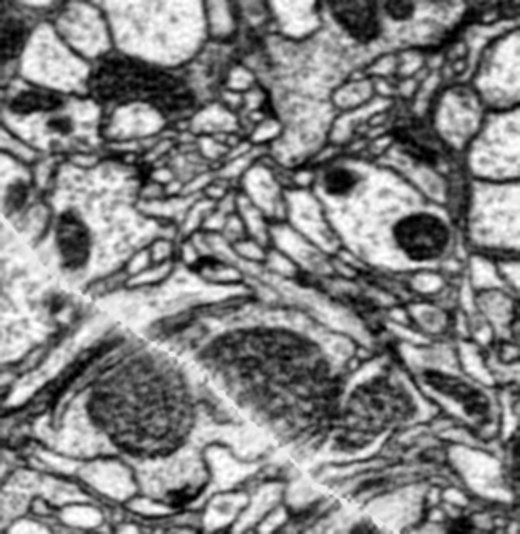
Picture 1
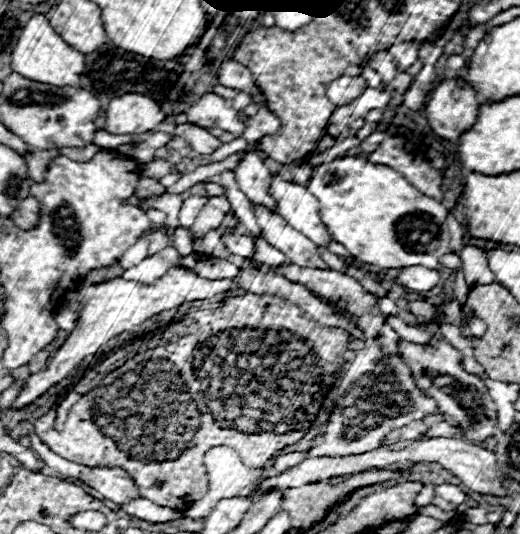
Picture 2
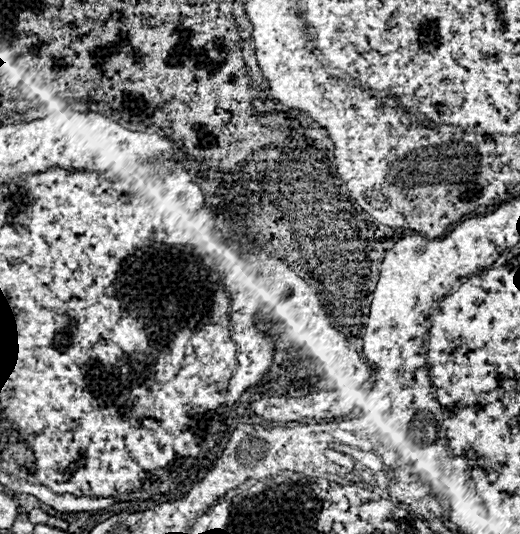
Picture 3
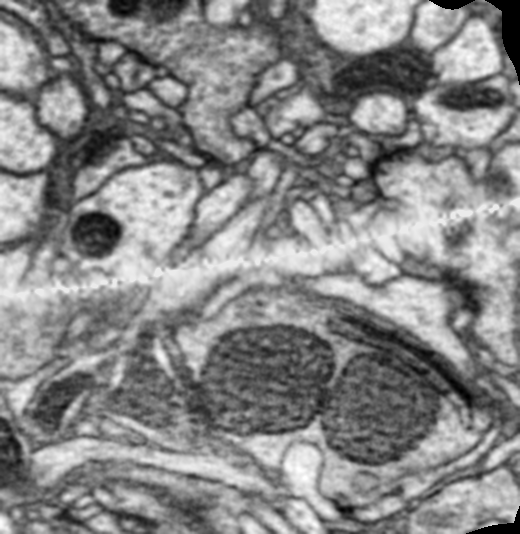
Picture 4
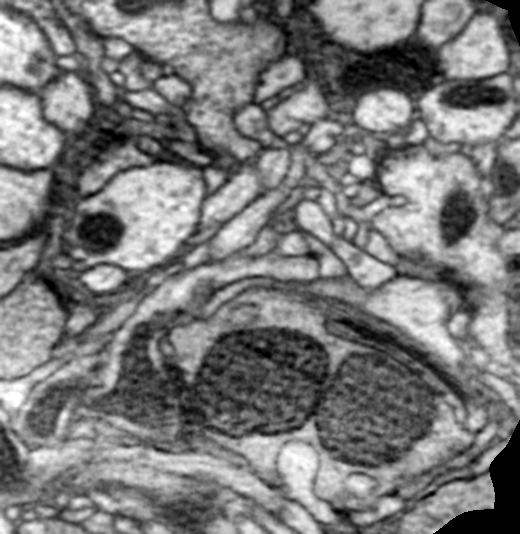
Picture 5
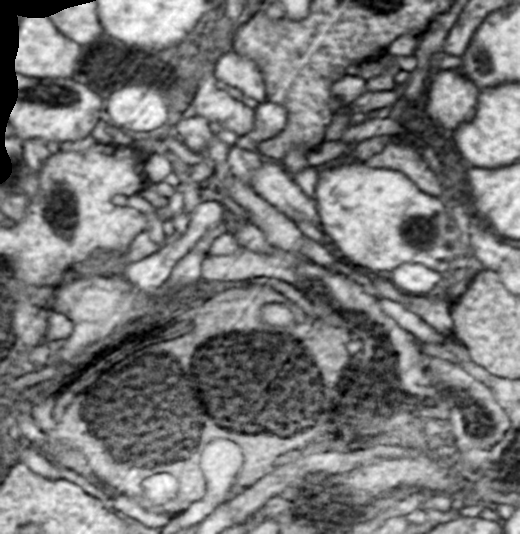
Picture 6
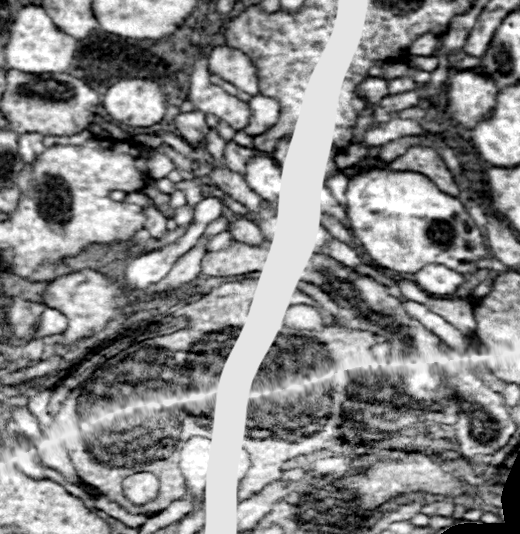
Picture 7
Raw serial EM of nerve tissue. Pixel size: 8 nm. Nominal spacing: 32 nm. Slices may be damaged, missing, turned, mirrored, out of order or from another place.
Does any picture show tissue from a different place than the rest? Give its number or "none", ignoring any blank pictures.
3

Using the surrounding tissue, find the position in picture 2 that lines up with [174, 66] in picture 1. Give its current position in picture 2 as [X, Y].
[169, 62]

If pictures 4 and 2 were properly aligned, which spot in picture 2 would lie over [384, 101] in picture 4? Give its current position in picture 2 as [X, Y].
[130, 100]

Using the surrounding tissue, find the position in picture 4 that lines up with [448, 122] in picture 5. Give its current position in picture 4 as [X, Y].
[443, 123]

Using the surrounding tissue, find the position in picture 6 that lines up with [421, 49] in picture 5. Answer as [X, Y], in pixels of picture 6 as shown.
[98, 49]

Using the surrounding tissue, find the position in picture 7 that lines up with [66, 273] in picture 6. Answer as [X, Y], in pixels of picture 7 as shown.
[60, 268]

